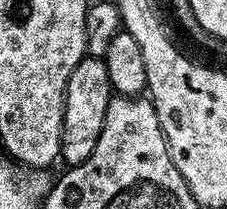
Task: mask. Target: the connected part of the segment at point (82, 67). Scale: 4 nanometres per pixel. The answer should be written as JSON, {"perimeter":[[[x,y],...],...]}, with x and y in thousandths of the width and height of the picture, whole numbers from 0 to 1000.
{"perimeter":[[[374,273],[308,344],[282,464],[282,569],[273,574],[273,708],[264,751],[304,799],[352,794],[414,727],[432,651],[449,651],[449,574],[467,574],[467,517],[502,464],[485,359],[467,344],[454,278]]]}

